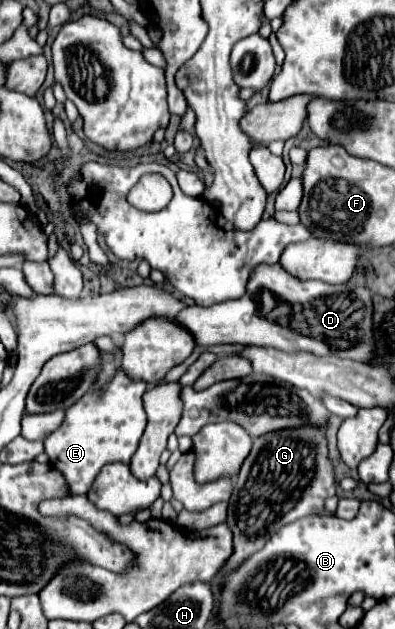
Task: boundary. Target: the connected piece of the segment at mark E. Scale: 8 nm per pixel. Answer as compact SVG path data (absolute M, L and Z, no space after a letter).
M118 370L102 392L84 394L74 406L70 406L62 426L44 440L44 452L66 476L72 494L86 494L104 464L130 462L146 428L146 412L142 408L144 392L146 384L142 380L128 380L128 376Z

